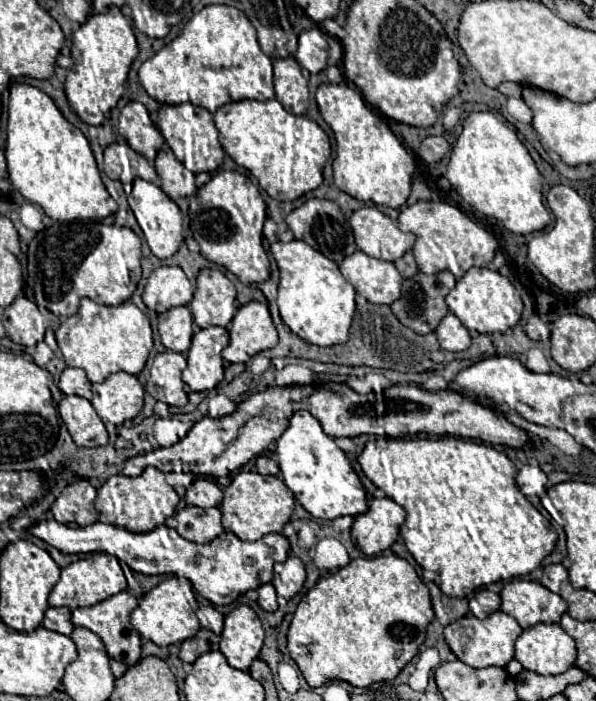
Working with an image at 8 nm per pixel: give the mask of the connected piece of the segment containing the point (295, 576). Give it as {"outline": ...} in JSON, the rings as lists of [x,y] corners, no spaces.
{"outline":[[[289,556],[285,562],[275,564],[275,578],[273,578],[273,586],[277,590],[277,594],[285,600],[291,600],[295,594],[301,592],[303,584],[305,584],[305,566],[299,558]]]}

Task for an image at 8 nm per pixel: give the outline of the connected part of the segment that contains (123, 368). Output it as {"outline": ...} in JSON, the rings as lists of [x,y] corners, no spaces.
{"outline":[[[83,298],[77,314],[65,318],[55,332],[57,344],[67,366],[77,366],[87,372],[91,382],[103,382],[113,372],[139,374],[145,368],[153,348],[153,332],[149,318],[131,302],[119,306],[101,306]]]}

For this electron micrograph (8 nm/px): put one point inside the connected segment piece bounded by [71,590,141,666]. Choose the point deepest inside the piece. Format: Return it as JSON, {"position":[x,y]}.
{"position":[109,619]}

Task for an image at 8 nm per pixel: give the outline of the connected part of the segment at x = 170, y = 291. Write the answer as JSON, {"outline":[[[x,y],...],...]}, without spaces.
{"outline":[[[161,266],[151,272],[143,292],[143,302],[153,312],[167,312],[175,306],[187,306],[194,290],[194,280],[189,280],[181,268]]]}

